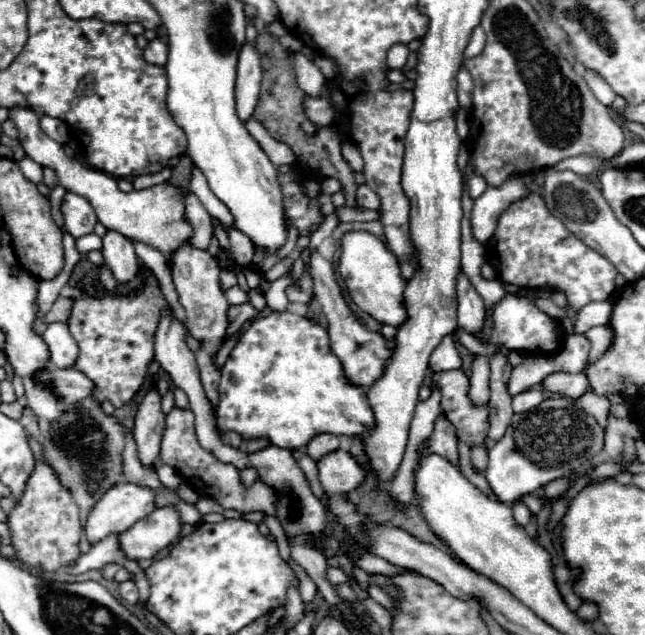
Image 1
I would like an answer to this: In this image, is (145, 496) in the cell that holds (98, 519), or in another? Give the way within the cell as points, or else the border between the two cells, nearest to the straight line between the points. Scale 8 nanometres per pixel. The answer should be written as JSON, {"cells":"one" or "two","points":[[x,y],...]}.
{"cells":"one","points":[[122,511]]}

